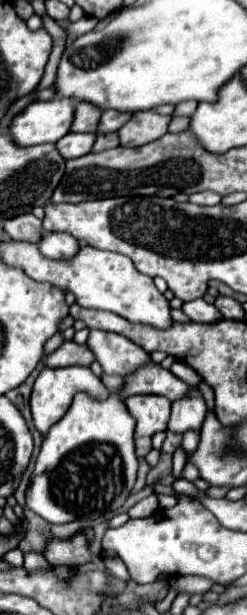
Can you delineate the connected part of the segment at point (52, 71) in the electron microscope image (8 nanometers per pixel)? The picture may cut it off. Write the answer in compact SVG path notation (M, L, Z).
M44 16L44 28L46 32L54 38L54 50L50 54L50 60L46 64L46 72L44 72L44 78L40 82L38 88L50 88L52 86L52 80L56 76L56 68L58 68L58 62L60 62L60 56L64 52L64 46L66 46L66 30L62 26L58 26L50 16Z

